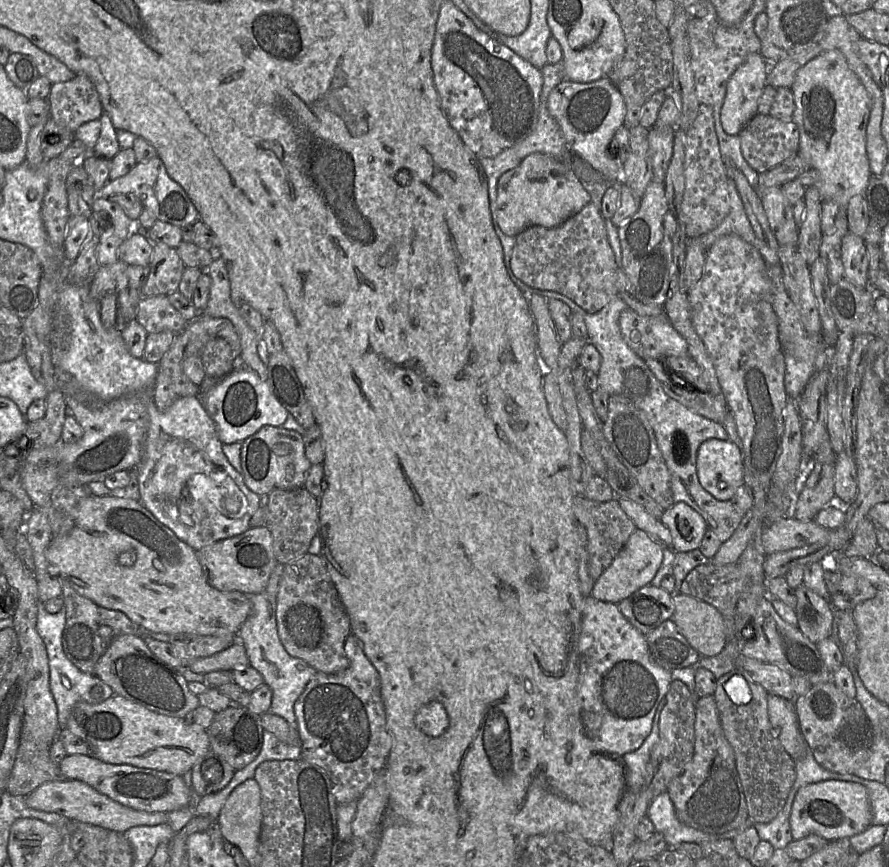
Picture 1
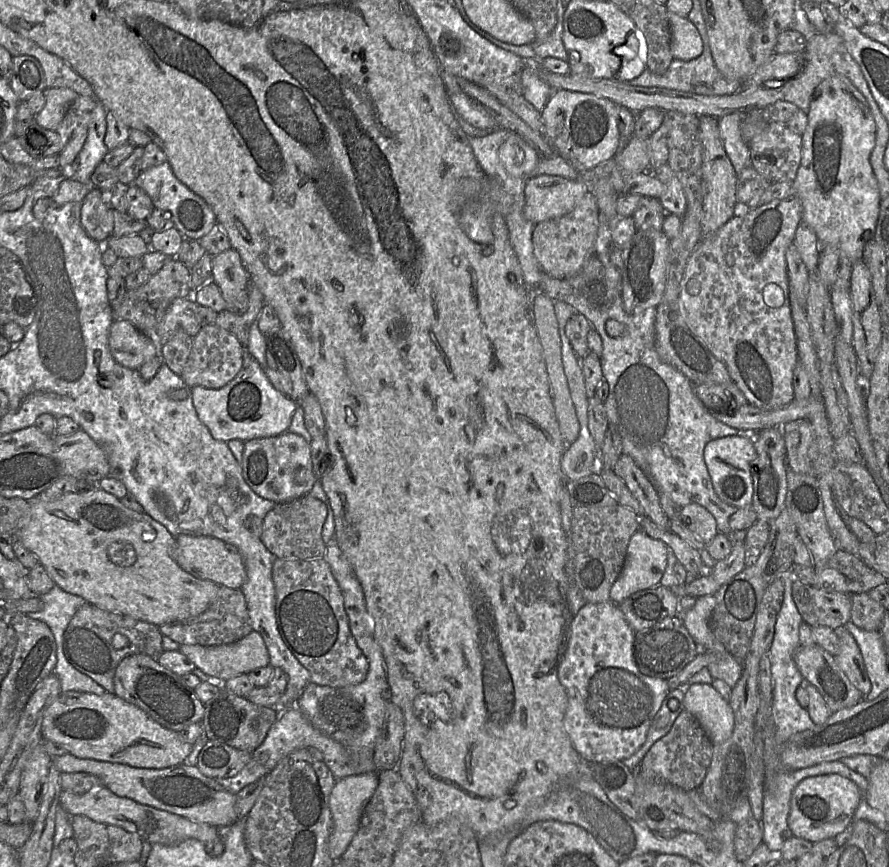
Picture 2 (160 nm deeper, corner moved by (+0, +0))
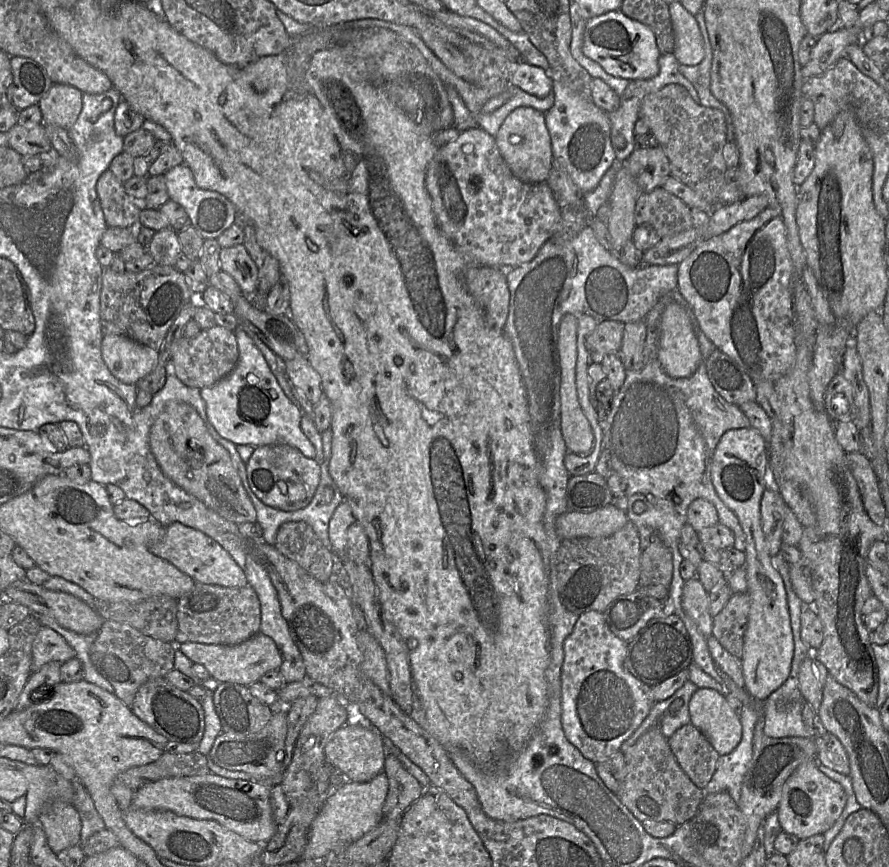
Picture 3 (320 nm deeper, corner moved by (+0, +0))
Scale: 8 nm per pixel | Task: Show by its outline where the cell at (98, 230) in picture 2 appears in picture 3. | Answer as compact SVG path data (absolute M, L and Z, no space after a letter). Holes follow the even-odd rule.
M110 169L99 177L96 191L108 227L137 228L142 210L138 202L125 191L124 184Z

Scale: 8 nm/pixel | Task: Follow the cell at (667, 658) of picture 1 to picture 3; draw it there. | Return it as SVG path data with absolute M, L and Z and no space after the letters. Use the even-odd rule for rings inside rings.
M673 612L651 619L629 642L626 669L637 679L655 686L689 667L693 662L692 642L682 620Z

